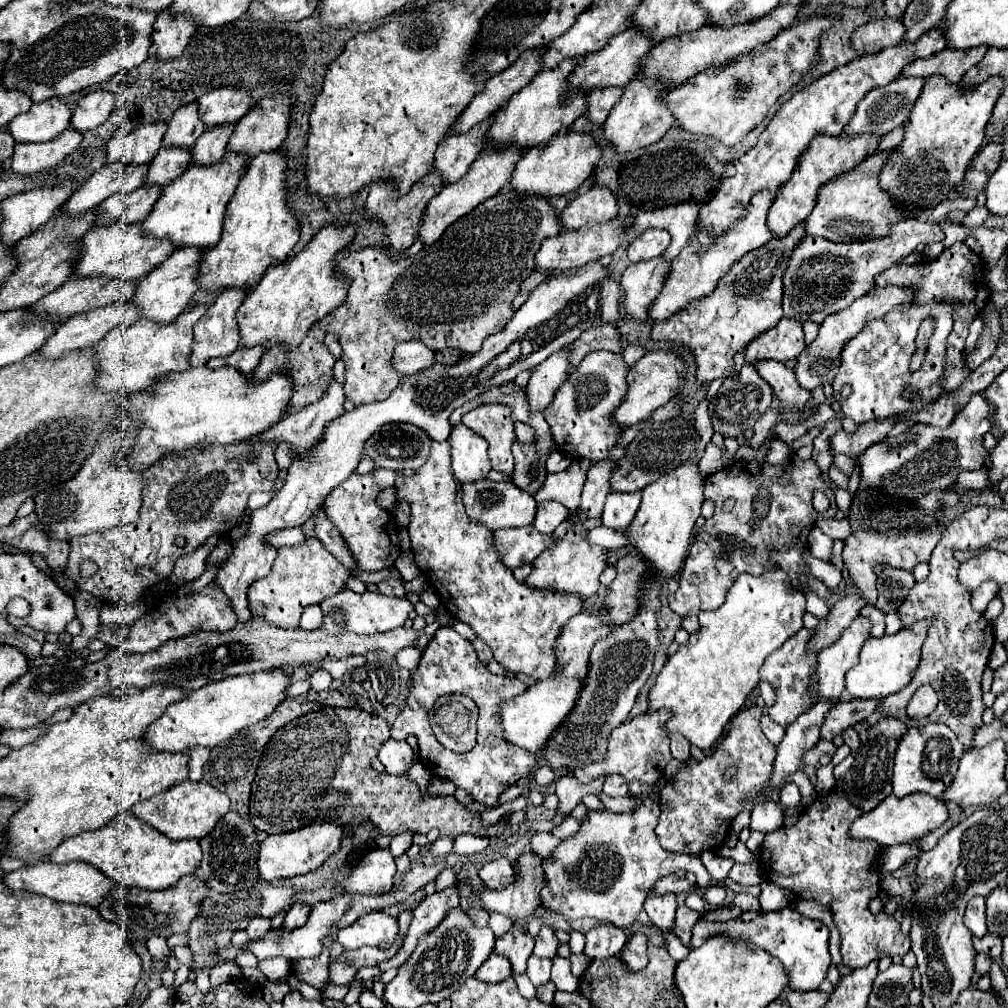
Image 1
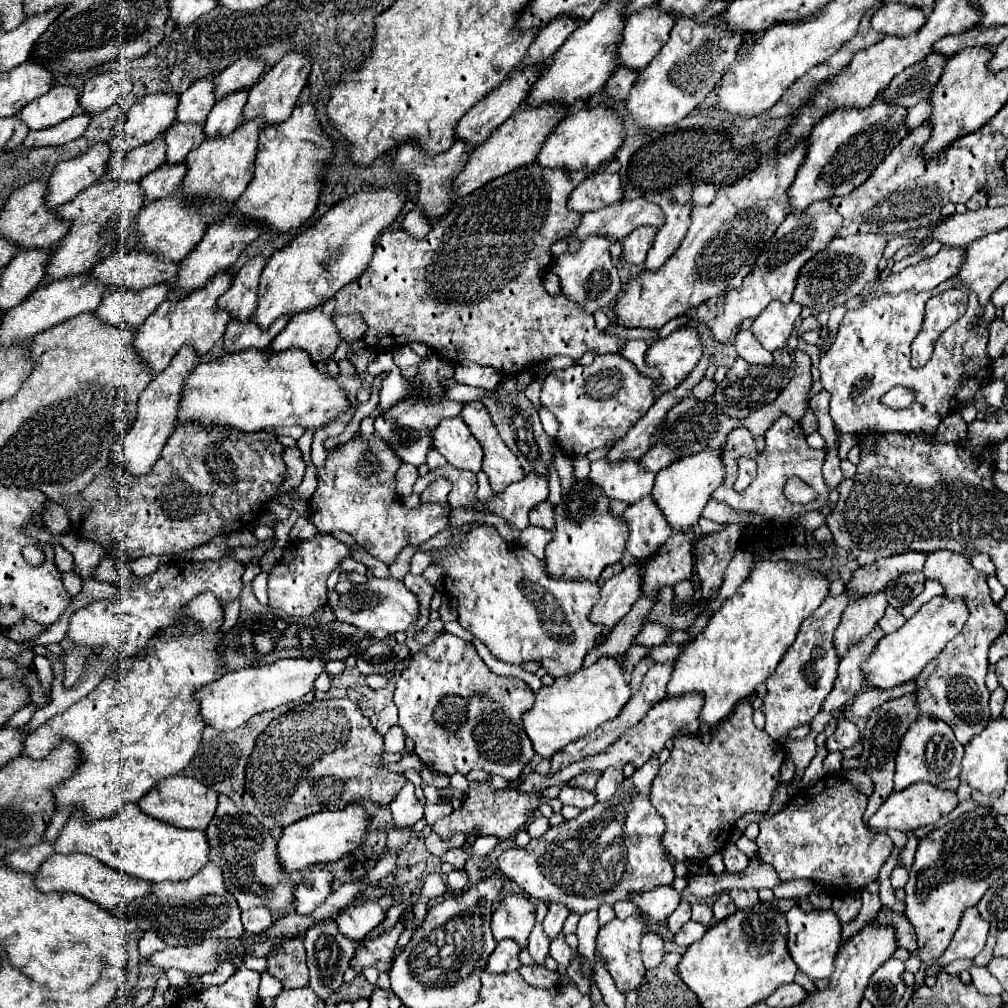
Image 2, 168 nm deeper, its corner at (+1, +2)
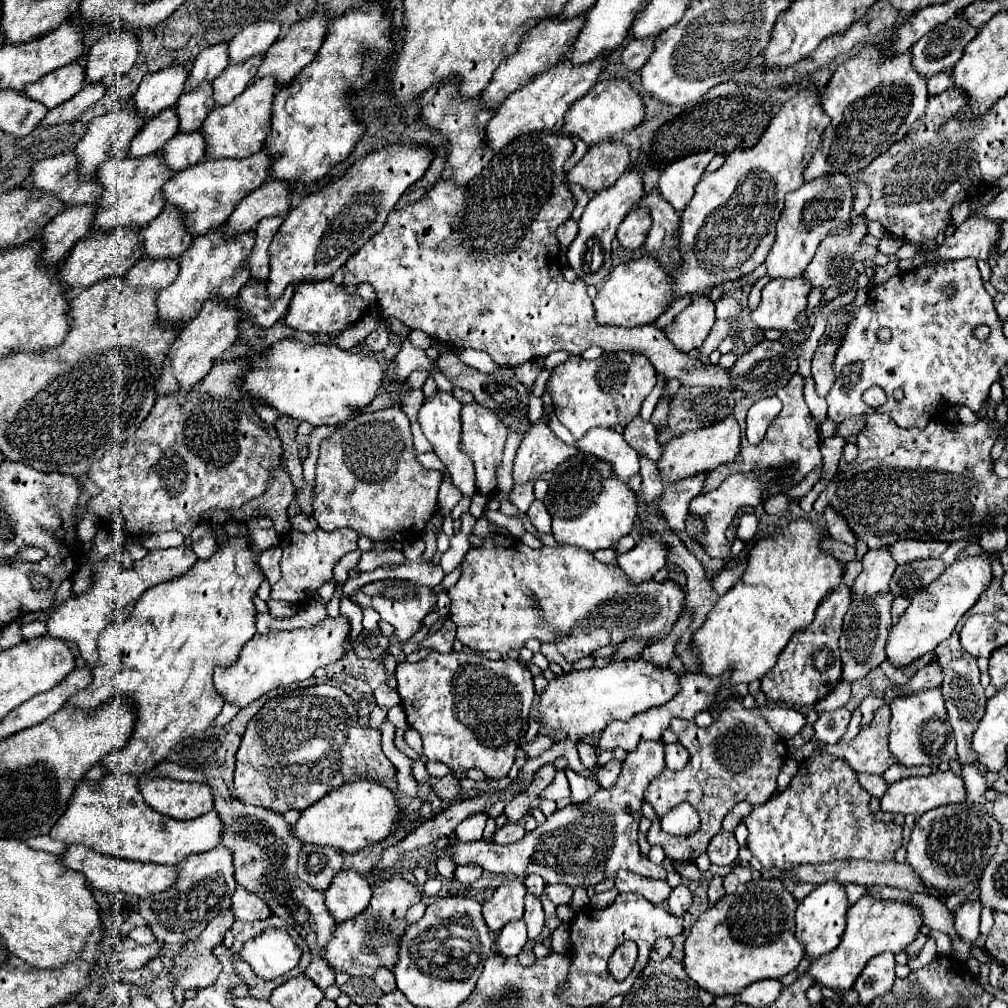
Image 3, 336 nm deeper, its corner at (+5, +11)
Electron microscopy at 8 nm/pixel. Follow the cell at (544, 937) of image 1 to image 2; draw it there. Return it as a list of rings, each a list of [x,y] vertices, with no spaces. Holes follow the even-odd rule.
[[[555,902],[555,904],[549,906],[549,912],[547,912],[545,920],[543,920],[543,928],[545,928],[549,938],[555,938],[563,930],[563,924],[565,924],[567,916],[569,916],[569,910],[563,908],[563,904]]]

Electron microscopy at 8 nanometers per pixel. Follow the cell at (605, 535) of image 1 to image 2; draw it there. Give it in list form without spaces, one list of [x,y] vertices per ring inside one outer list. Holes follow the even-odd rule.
[[[645,496],[643,500],[631,504],[631,508],[625,510],[623,520],[629,526],[627,552],[639,562],[655,556],[673,534],[673,528],[663,518],[663,512],[659,512],[653,496]]]

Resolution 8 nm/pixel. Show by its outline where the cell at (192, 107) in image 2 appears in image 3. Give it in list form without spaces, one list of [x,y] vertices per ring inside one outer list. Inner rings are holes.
[[[219,43],[215,47],[203,49],[195,63],[193,69],[189,71],[187,77],[187,91],[193,91],[201,83],[211,83],[213,79],[219,77],[219,73],[229,65],[229,55],[227,55],[227,43]]]

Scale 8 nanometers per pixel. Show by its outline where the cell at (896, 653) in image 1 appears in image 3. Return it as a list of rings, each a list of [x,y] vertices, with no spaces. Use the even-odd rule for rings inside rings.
[[[975,557],[975,559],[965,559],[965,561],[955,561],[949,565],[939,579],[923,587],[913,599],[907,611],[899,617],[899,621],[891,627],[889,639],[887,639],[887,661],[899,669],[907,667],[911,661],[923,657],[925,653],[933,651],[941,641],[945,641],[957,621],[973,607],[973,603],[979,599],[979,595],[987,589],[991,583],[991,563],[987,559]]]

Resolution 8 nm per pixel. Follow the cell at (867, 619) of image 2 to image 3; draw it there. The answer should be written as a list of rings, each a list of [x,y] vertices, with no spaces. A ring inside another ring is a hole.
[[[887,547],[869,549],[863,557],[863,571],[857,575],[851,595],[853,599],[871,599],[889,591],[889,581],[895,571],[893,559],[887,555]]]

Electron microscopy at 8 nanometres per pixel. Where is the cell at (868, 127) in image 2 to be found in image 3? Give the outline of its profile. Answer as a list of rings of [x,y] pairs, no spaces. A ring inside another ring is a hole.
[[[865,47],[849,61],[841,63],[821,93],[821,109],[831,115],[831,125],[821,135],[821,147],[815,151],[803,171],[805,181],[823,175],[853,175],[865,169],[873,159],[903,139],[911,125],[925,113],[927,79],[911,67],[911,53],[881,61],[879,47]]]

